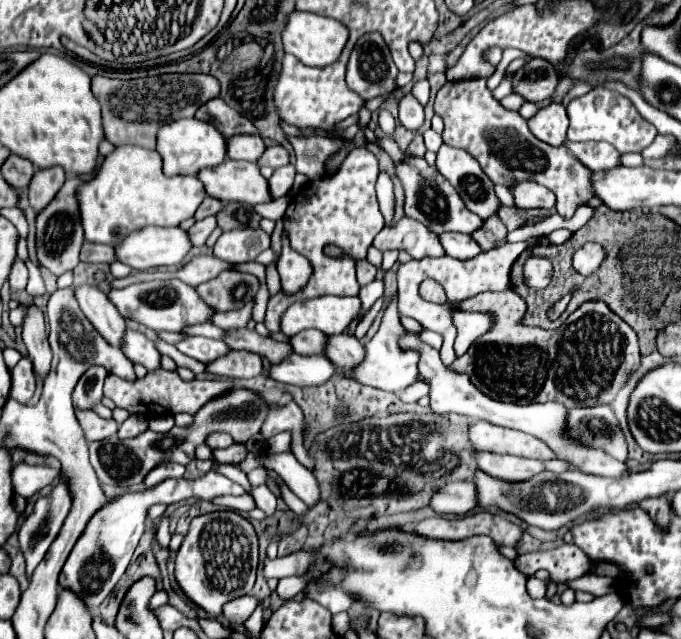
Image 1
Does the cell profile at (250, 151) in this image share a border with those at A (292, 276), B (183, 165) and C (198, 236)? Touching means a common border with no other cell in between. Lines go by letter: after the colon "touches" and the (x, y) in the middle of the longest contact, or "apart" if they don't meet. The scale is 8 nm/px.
A: apart
B: touches (227, 148)
C: apart

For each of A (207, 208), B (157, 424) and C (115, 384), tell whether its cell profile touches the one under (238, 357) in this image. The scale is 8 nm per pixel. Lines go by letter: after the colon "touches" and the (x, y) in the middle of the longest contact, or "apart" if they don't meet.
A: apart
B: apart
C: touches (224, 377)

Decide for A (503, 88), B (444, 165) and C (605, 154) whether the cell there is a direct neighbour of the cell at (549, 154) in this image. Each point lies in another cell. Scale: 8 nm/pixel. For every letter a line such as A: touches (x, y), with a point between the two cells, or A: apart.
A: touches (495, 96)
B: touches (473, 157)
C: touches (578, 158)

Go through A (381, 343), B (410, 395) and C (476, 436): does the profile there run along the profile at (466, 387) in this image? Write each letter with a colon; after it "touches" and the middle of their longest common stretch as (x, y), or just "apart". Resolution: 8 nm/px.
A: touches (408, 349)
B: touches (426, 384)
C: touches (520, 430)

